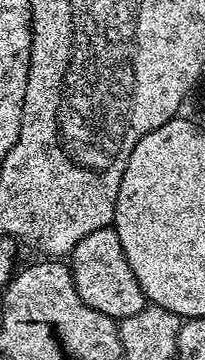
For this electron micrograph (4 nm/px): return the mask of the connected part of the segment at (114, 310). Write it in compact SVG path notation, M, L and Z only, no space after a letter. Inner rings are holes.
M112 226L99 228L99 232L91 232L91 236L83 236L83 240L75 244L71 255L71 269L75 288L83 304L95 308L95 312L103 312L103 316L120 320L135 316L135 312L147 305L143 288L139 288L139 280L135 280L135 272L131 272L131 264L127 264L123 244L119 244L119 236Z

